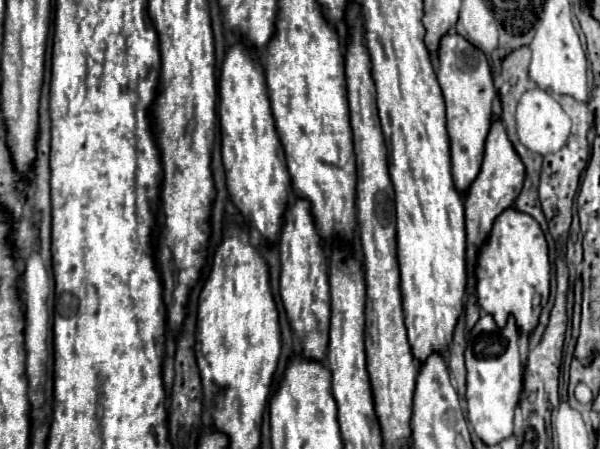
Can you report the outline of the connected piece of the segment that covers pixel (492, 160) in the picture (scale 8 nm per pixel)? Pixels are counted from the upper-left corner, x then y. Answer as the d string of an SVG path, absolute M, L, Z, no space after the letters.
M493 118L491 120L491 128L489 128L489 134L487 134L487 140L485 140L485 156L483 156L483 164L481 164L481 170L477 174L477 178L473 180L473 184L469 186L467 194L465 194L465 224L467 224L467 272L469 272L469 292L471 292L471 298L469 298L469 304L467 304L467 312L465 312L465 318L467 318L467 328L471 330L473 324L477 322L479 318L479 310L477 310L477 298L475 298L475 278L473 278L473 268L475 268L475 258L477 258L477 252L481 248L481 244L485 242L485 238L489 236L491 232L491 226L495 222L495 218L509 206L513 206L517 194L521 192L521 186L523 186L523 180L525 180L525 168L523 168L523 162L519 160L519 154L515 152L511 140L507 138L507 130L503 128L503 122Z

